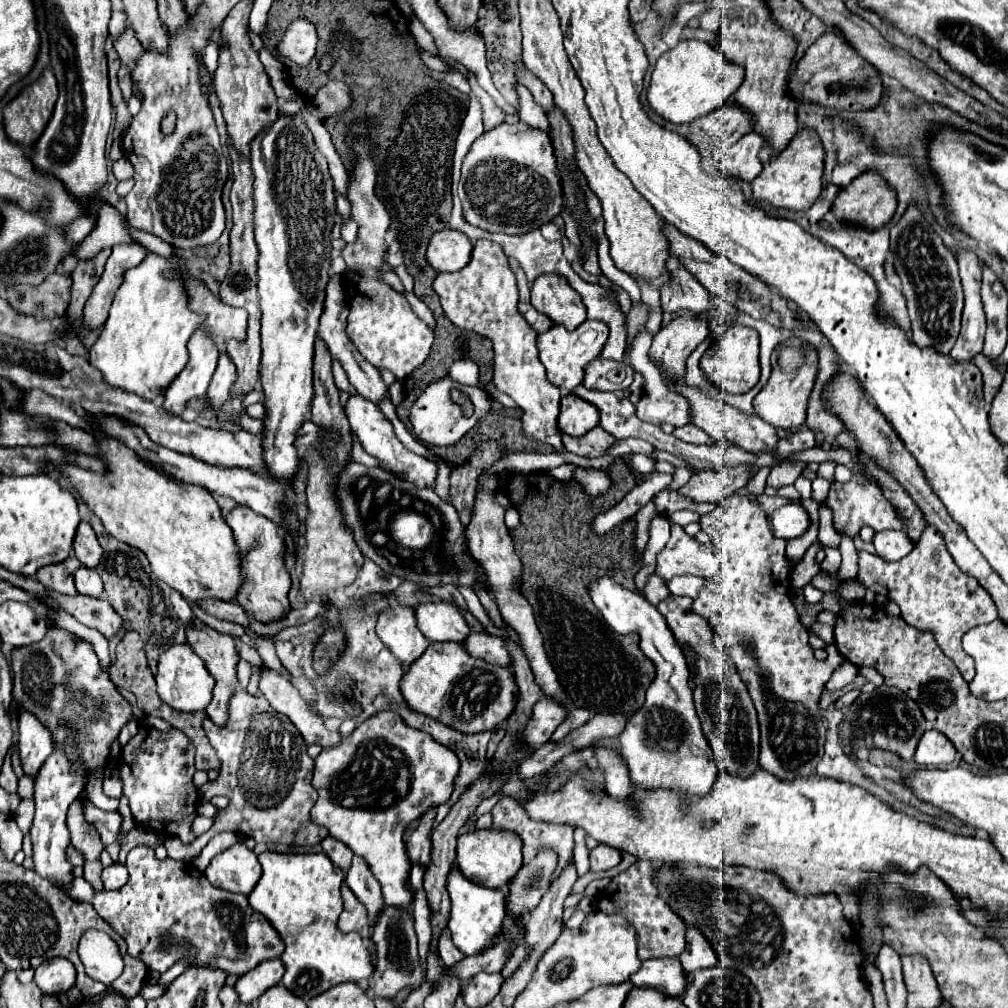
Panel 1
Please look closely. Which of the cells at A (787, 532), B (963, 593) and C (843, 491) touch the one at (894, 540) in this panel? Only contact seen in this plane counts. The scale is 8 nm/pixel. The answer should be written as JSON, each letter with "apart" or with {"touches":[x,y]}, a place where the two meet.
{"A":"apart","B":{"touches":[895,560]},"C":{"touches":[889,529]}}

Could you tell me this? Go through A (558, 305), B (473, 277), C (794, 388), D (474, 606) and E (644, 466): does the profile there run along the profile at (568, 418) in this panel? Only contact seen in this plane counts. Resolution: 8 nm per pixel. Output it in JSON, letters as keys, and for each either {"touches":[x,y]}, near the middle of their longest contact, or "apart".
{"A":"apart","B":{"touches":[558,414]},"C":"apart","D":"apart","E":"apart"}

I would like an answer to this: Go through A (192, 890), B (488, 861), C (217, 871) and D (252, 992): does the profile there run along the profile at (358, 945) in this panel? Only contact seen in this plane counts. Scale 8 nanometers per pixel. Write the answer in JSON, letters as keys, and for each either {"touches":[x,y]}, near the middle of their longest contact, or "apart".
{"A":{"touches":[268,923]},"B":"apart","C":{"touches":[259,877]},"D":{"touches":[284,969]}}

